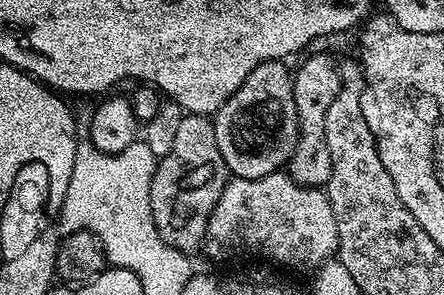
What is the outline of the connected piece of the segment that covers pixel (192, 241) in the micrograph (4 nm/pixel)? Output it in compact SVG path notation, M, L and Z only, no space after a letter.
M185 114L180 128L177 130L174 145L170 153L159 156L156 172L150 181L150 209L154 213L154 225L166 241L166 245L174 245L174 249L185 253L200 251L204 242L204 230L208 227L208 218L222 197L222 189L226 189L230 172L226 165L226 157L222 157L218 149L218 137L214 137L214 121L209 116Z

